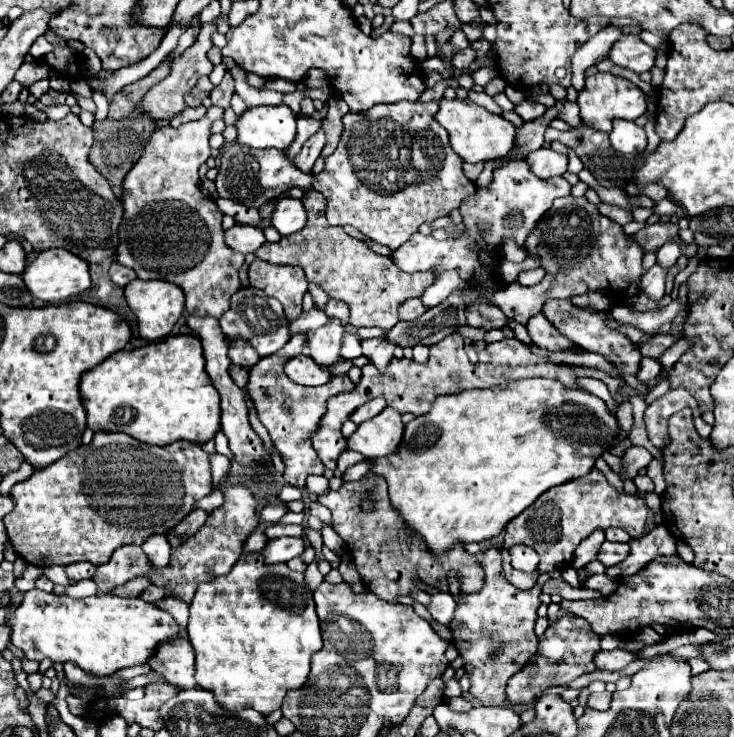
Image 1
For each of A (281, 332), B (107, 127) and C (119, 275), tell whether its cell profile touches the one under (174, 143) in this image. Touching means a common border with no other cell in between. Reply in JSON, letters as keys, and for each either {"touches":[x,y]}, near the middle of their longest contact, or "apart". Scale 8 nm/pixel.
{"A":{"touches":[230,302]},"B":{"touches":[136,161]},"C":{"touches":[126,266]}}

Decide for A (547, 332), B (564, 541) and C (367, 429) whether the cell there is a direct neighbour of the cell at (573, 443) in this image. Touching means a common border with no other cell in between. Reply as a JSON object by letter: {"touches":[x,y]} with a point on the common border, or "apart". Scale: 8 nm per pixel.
{"A":"apart","B":{"touches":[545,492]},"C":{"touches":[397,447]}}

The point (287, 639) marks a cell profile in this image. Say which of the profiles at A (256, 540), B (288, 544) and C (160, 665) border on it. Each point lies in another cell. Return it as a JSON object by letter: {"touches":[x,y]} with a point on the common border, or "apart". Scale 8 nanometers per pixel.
{"A":{"touches":[251,552]},"B":{"touches":[270,563]},"C":{"touches":[194,657]}}

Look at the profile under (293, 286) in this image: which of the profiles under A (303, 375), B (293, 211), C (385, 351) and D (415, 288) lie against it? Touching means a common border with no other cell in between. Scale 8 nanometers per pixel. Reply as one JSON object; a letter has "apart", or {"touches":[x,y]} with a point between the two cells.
{"A":"apart","B":"apart","C":"apart","D":{"touches":[287,264]}}

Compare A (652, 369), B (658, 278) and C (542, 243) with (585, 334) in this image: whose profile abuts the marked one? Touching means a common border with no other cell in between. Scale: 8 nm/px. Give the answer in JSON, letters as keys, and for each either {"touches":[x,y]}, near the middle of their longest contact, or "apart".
{"A":{"touches":[640,367]},"B":"apart","C":{"touches":[552,299]}}

